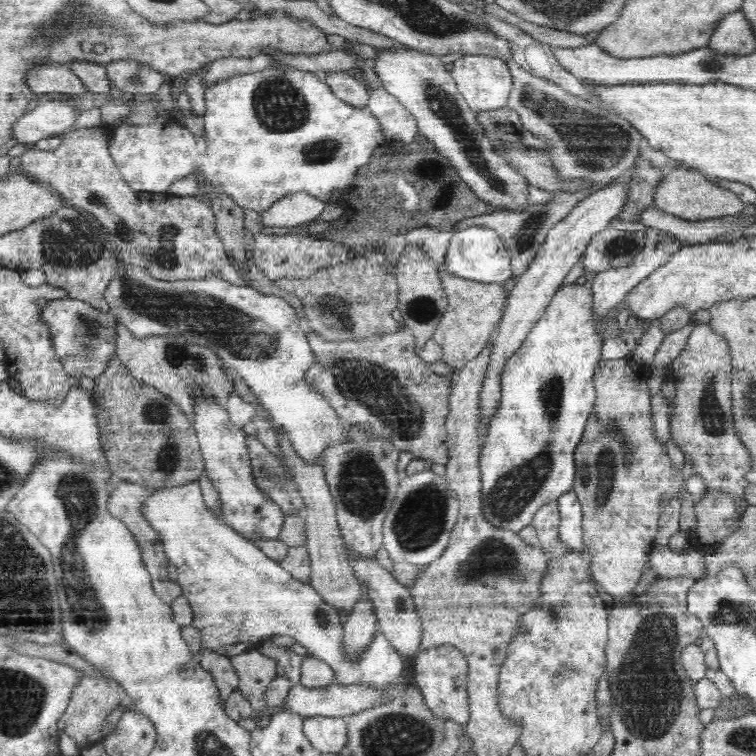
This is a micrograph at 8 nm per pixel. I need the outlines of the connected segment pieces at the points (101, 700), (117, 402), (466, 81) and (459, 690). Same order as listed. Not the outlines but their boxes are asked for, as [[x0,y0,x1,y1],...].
[[61,676,122,749],[92,357,205,489],[451,54,513,114],[411,646,470,726]]

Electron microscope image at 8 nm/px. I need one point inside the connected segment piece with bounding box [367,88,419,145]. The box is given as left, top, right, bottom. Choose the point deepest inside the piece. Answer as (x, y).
(396, 123)

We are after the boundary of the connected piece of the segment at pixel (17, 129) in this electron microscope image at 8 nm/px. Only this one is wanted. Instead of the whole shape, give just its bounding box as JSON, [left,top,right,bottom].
[11,100,78,147]

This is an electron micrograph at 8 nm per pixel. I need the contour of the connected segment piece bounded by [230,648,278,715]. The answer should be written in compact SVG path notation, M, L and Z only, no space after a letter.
M254 648L232 656L230 662L238 673L238 690L250 702L255 715L258 715L268 707L265 692L270 682L278 677L276 661Z

